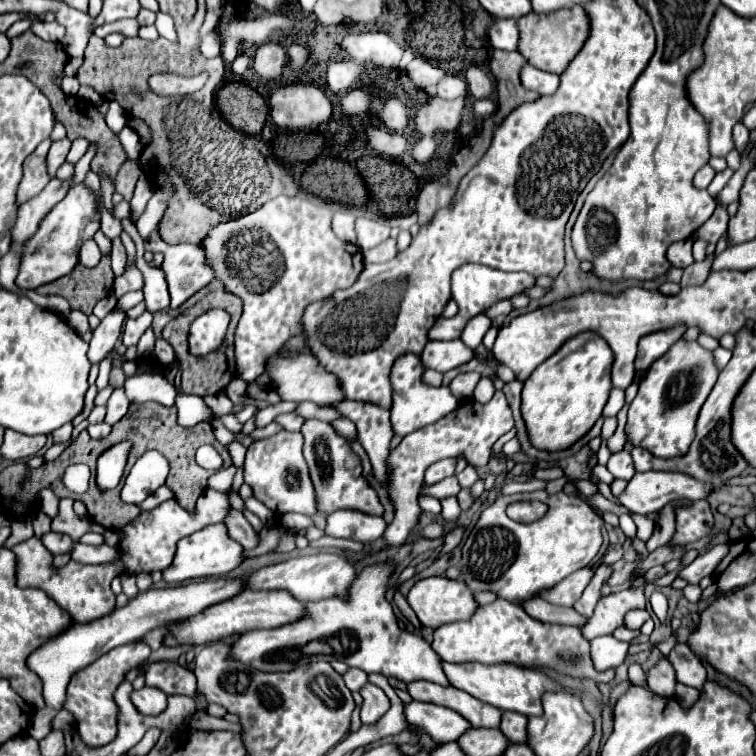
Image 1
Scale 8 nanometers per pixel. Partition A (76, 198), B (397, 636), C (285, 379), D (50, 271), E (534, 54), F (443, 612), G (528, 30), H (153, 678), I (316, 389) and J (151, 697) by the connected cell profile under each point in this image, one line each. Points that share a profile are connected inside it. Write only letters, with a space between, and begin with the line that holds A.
A D
B
C I
E G
F
H
J

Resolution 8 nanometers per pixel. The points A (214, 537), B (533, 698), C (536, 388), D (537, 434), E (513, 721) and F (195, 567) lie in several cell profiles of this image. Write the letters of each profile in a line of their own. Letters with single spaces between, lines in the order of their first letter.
A F
B
C D
E

